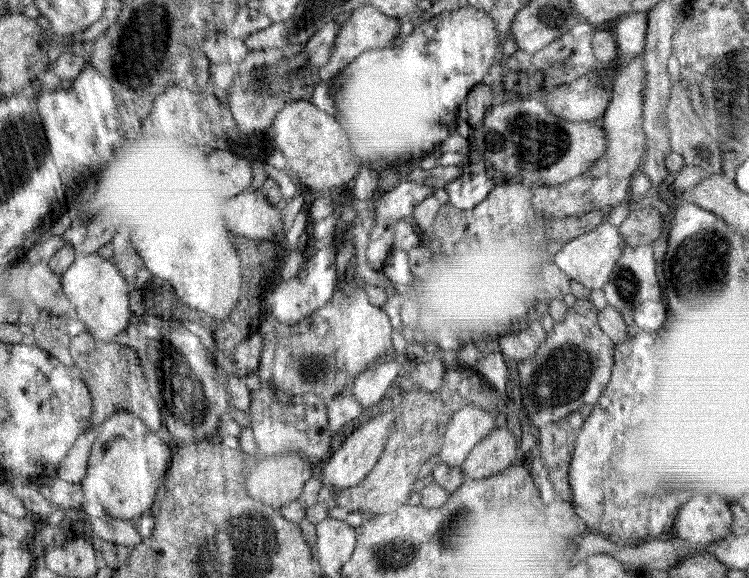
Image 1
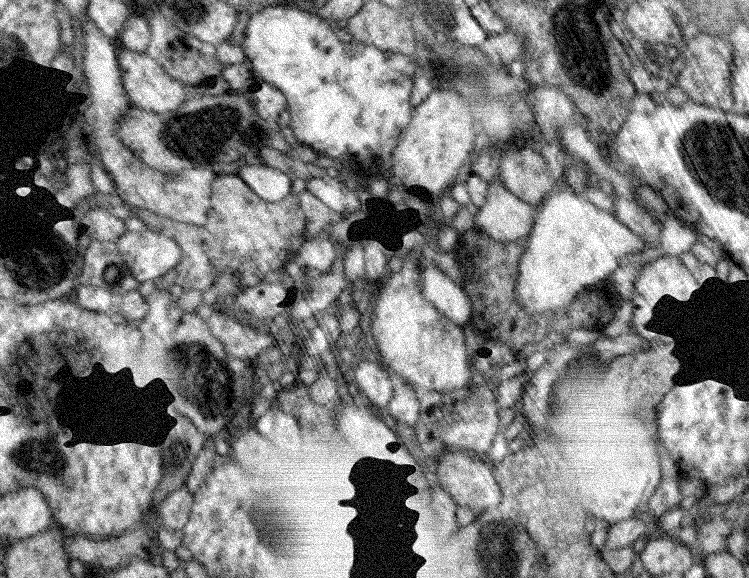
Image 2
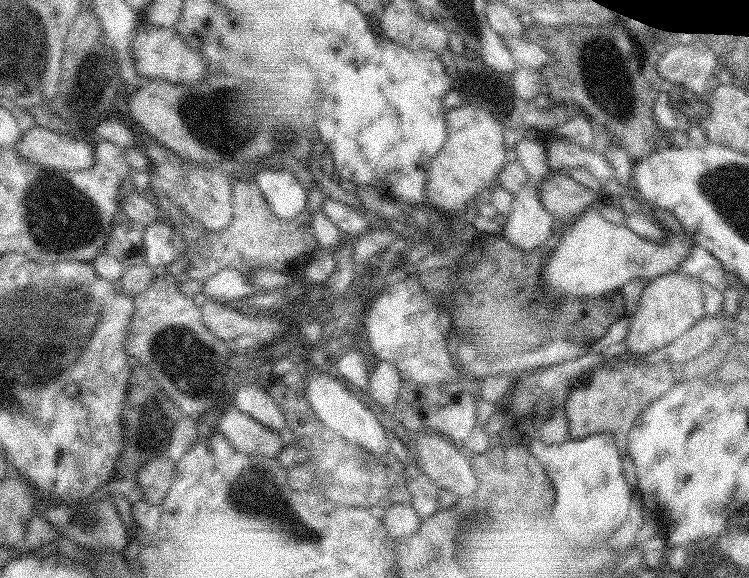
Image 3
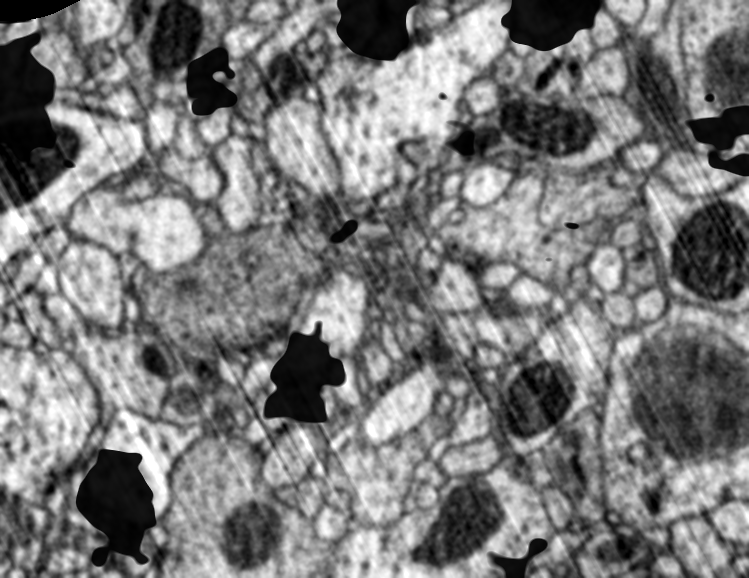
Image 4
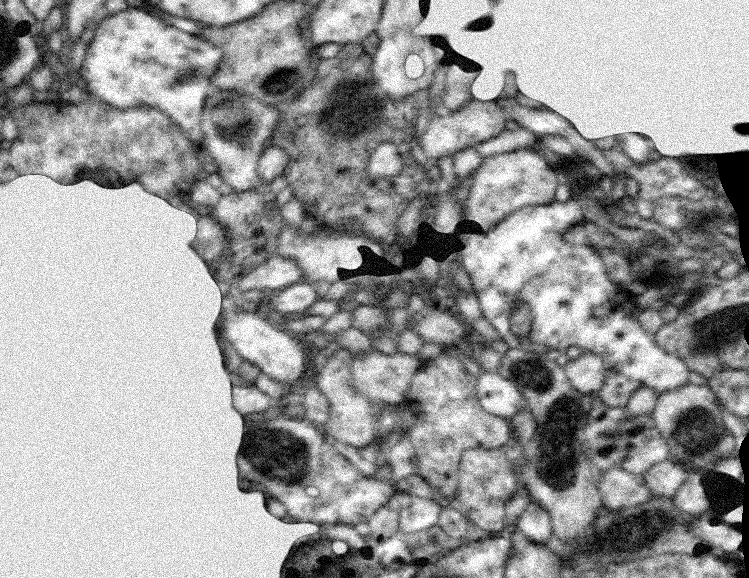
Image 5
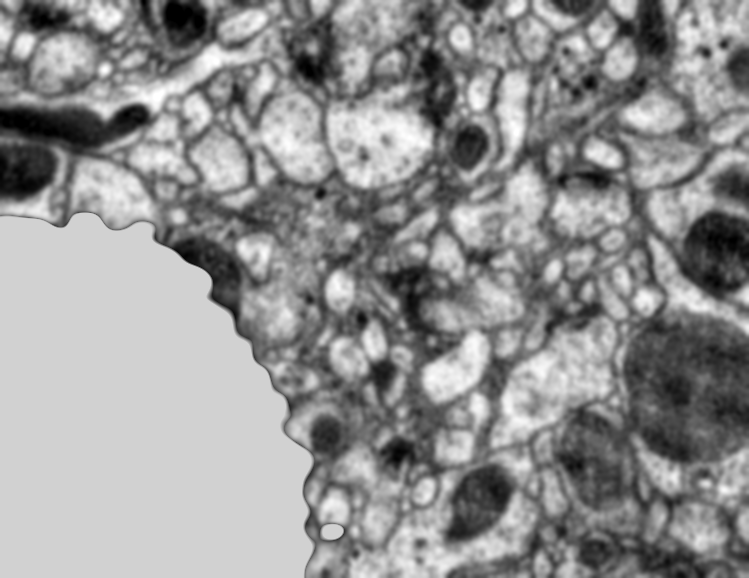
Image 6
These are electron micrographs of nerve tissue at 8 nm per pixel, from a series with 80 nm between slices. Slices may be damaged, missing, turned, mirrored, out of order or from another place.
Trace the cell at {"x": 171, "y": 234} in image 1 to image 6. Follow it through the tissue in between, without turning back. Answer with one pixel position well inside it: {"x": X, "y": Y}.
{"x": 111, "y": 207}

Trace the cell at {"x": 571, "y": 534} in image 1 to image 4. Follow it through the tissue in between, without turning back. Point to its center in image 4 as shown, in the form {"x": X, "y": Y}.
{"x": 560, "y": 508}

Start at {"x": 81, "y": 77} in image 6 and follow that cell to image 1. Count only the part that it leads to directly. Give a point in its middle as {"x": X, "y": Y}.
{"x": 21, "y": 47}

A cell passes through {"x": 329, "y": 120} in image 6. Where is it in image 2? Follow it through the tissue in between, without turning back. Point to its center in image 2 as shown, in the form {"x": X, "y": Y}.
{"x": 350, "y": 103}

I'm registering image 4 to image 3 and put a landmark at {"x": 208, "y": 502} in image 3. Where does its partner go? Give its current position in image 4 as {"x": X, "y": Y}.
{"x": 508, "y": 529}

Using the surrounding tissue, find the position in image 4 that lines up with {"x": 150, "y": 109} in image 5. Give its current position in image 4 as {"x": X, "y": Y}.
{"x": 176, "y": 472}

